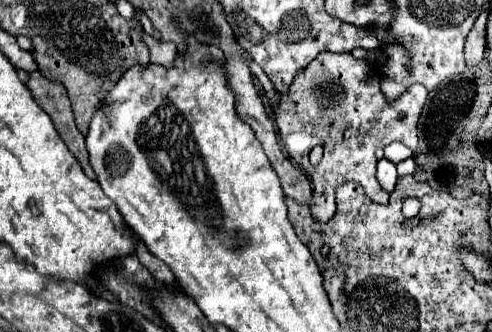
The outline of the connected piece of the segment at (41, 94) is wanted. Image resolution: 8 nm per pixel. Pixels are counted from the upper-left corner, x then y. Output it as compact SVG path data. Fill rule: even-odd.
M38 70L30 72L26 86L30 88L38 106L52 118L58 134L66 142L68 150L82 164L86 176L94 178L94 172L88 164L84 134L74 124L74 116L72 116L72 110L70 110L70 100L68 100L68 94L66 94L64 86L60 86L60 82L56 82L56 80L46 80Z

